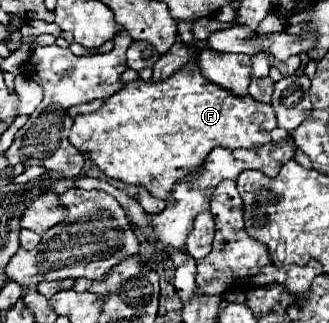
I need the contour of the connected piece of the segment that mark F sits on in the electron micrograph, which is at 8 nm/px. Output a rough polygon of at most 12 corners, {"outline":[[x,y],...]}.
{"outline":[[194,63],[136,79],[70,141],[166,199],[214,147],[270,143],[270,103]]}

